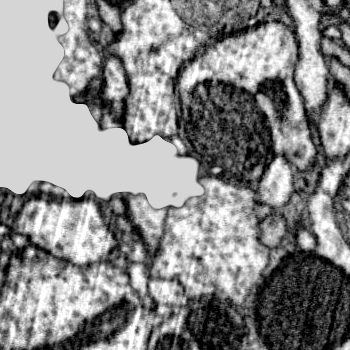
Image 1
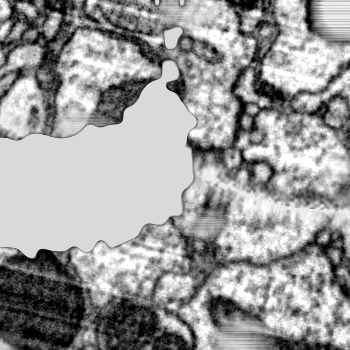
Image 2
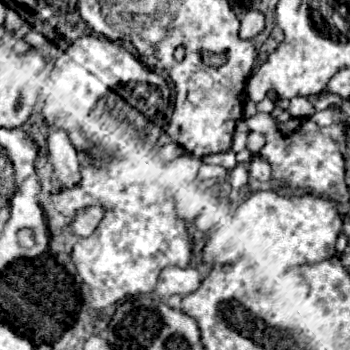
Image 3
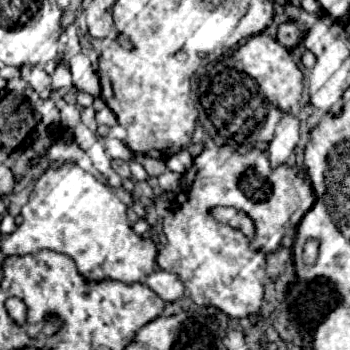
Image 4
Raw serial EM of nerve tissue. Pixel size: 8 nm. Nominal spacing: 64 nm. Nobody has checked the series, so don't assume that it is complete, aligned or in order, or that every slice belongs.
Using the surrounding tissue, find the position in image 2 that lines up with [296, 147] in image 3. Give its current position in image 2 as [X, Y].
[299, 143]

